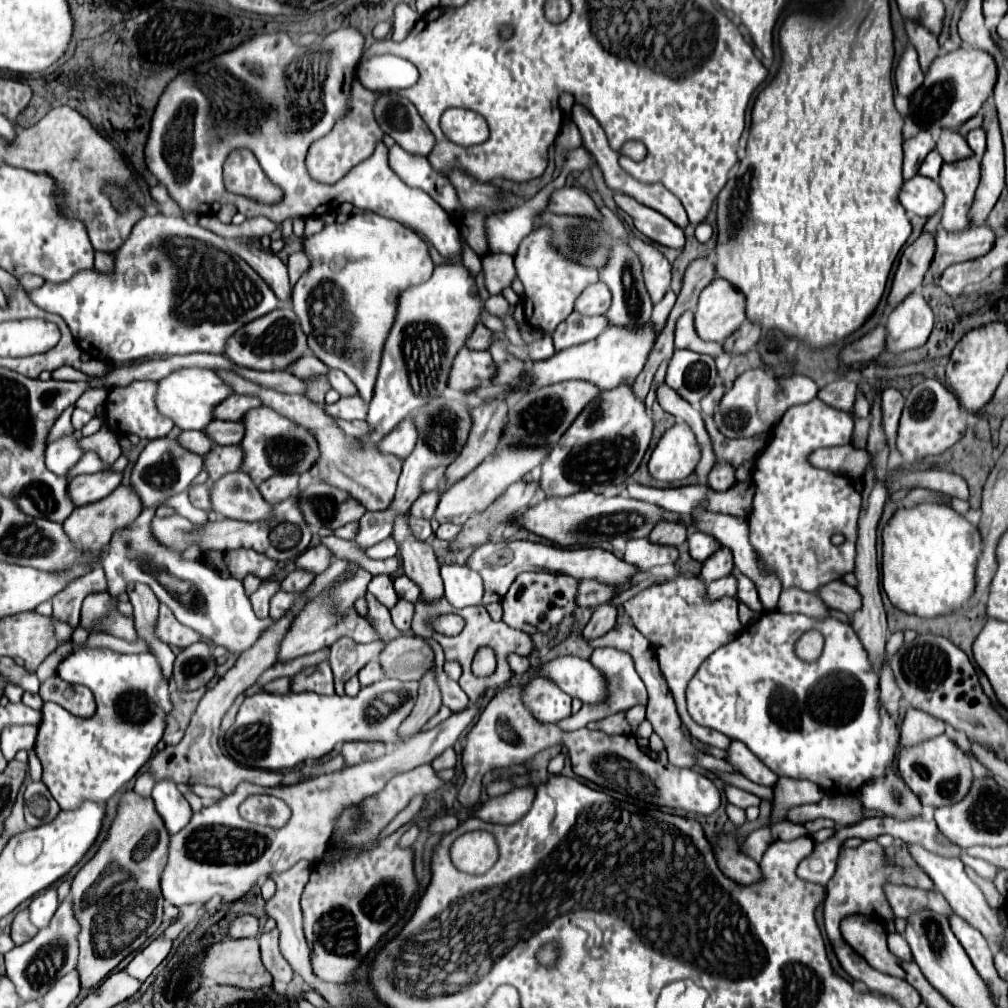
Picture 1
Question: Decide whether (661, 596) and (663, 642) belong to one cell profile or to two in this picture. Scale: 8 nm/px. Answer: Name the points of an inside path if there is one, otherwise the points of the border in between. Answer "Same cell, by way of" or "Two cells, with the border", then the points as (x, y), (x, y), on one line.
Same cell, by way of (662, 620)

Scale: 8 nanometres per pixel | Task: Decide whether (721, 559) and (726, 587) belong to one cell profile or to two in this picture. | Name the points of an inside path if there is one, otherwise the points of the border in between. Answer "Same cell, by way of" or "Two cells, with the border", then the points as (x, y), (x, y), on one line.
Two cells, with the border (712, 582), (715, 580), (720, 580), (722, 579), (722, 577), (727, 577), (731, 572), (736, 571)

